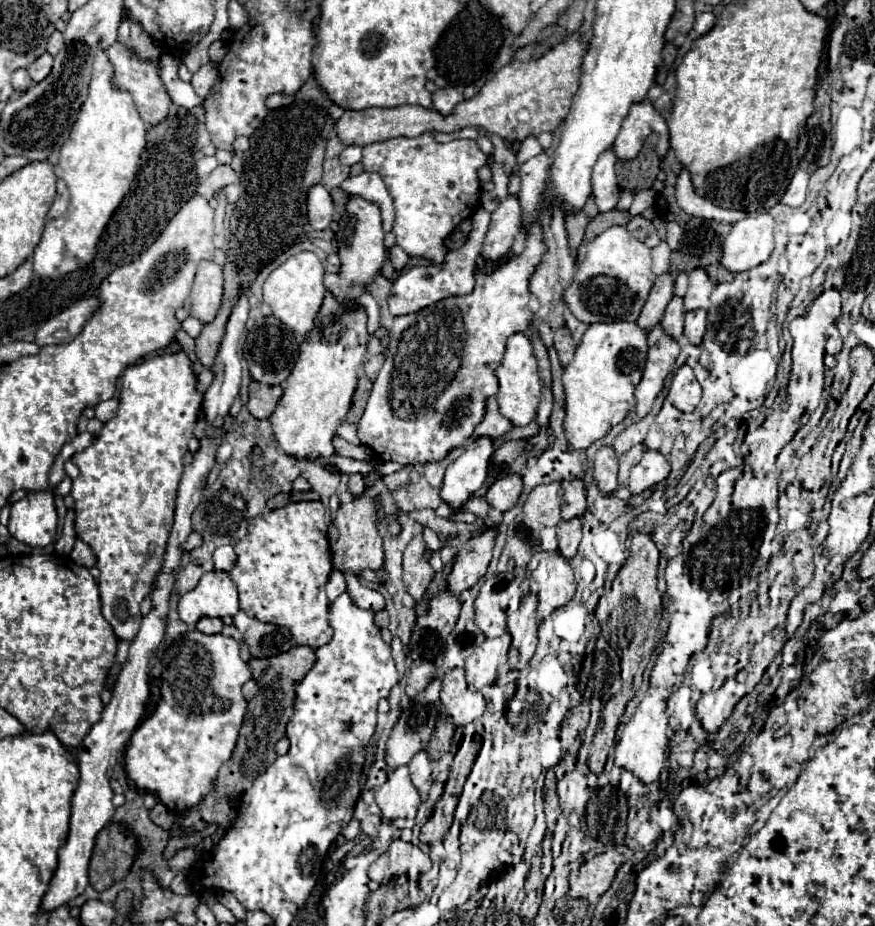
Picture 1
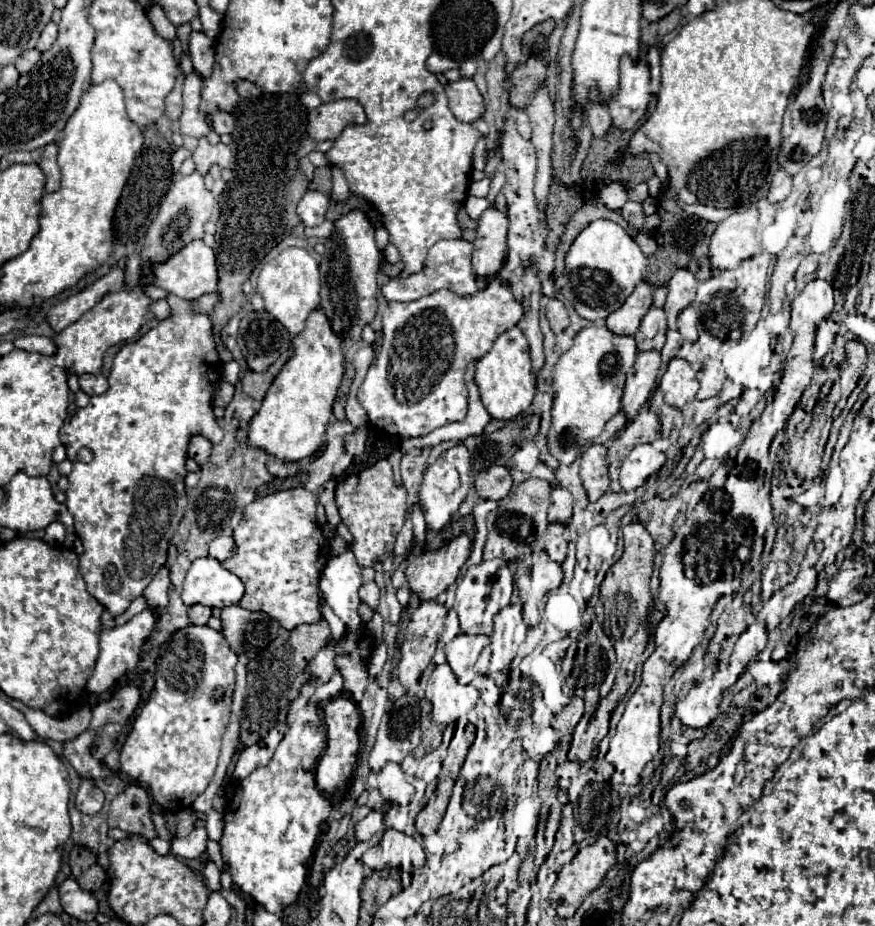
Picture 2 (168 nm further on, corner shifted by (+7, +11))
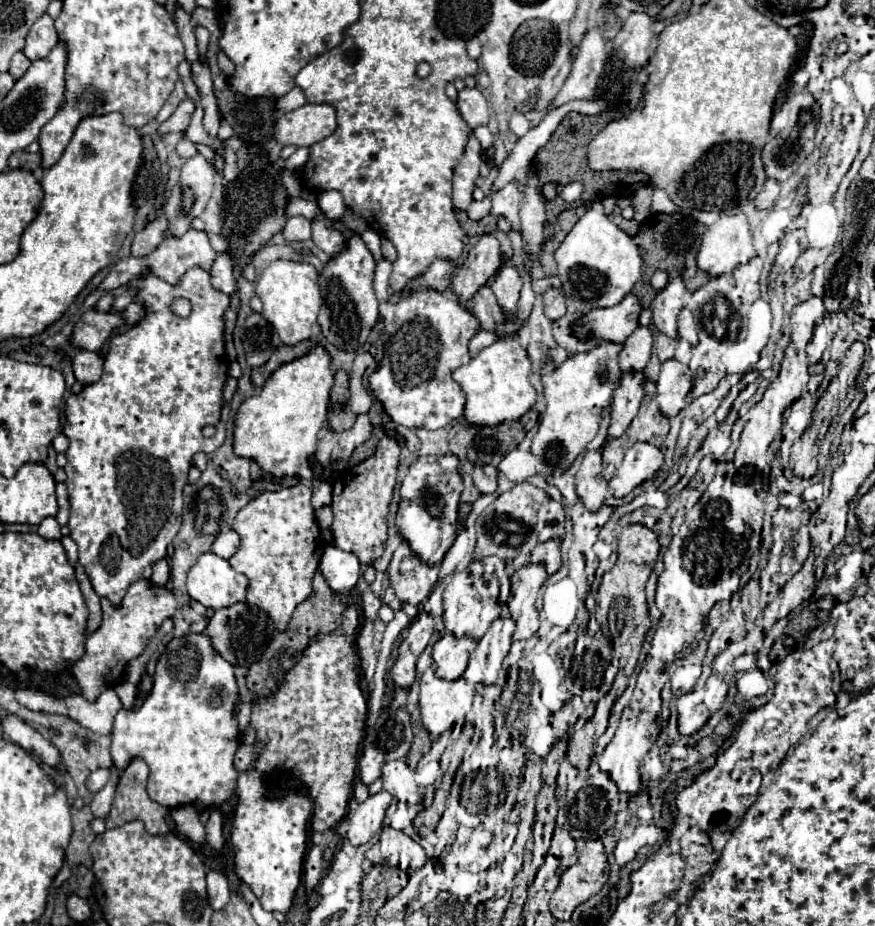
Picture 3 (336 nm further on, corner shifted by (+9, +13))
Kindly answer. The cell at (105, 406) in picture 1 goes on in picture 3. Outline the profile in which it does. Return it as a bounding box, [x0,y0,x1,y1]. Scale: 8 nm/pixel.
[72,350,102,386]

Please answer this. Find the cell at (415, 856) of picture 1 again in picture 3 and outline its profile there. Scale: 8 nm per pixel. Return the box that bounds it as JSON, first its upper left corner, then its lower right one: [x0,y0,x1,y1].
[366,827,426,870]

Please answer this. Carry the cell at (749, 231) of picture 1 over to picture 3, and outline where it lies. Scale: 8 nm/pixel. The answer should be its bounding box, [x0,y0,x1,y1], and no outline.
[696,214,754,276]

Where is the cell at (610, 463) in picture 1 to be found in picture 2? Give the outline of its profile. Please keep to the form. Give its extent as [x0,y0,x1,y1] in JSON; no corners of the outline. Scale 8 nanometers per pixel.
[580,444,610,502]

